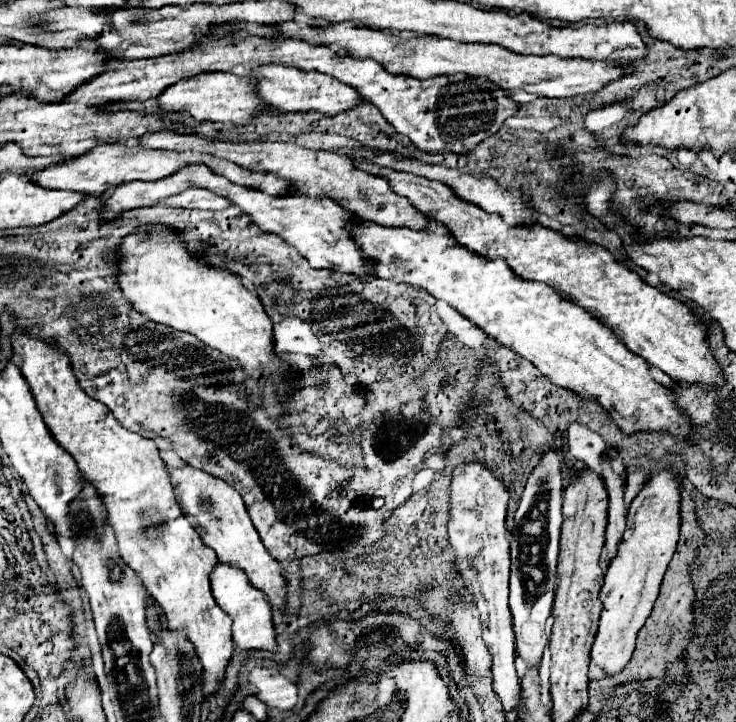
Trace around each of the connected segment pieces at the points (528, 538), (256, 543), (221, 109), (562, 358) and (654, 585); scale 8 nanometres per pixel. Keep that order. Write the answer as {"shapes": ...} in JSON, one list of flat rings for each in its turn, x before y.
{"shapes":[[[564,447,550,449,550,453,542,453,538,465,530,471,526,487,522,491,514,529,510,535,510,557,512,557,512,575,510,575,510,609,514,617,514,633,516,633,516,655,526,661,528,667,538,667,542,659,542,651,548,643,548,617,554,603,554,587,556,587,556,559,558,559,558,539,560,539,560,525,562,525,562,493,564,493,564,479,562,479,562,457]],[[192,465,184,467,168,467,170,473,170,481,176,493,176,501,180,503,180,509,186,517,190,517,190,521,194,523,194,529,198,531,200,539,218,553,220,561,224,563,236,563,240,569,246,571,250,583,258,589,262,589,272,607,280,609,286,597,286,581,280,573,280,563,266,551,266,547,262,545,262,539,258,535,258,531,254,529,246,505,242,501,242,497,236,493,236,489,232,485,228,485,226,481,208,475,206,471,194,469]],[[200,73,166,87,158,97,160,111,188,111,196,121,222,121,226,125,246,125,256,113,268,109,254,93,250,77,236,77,232,73]],[[434,217,426,219,426,229,420,231,350,219,346,231,354,237,366,257,390,267,394,281,426,289,478,325,488,337,526,357,556,385,594,397,610,411,612,419,626,435,648,429,666,429,680,437,690,433,688,417,676,409,674,399,666,393,668,389,648,375,648,363,628,351,606,325,578,305,558,297,548,285,542,285,540,281,522,281,506,261,490,261,478,257,478,253,470,253,454,241,454,235,450,235,446,225,434,221]],[[666,467,654,473,630,503,626,517,626,531,618,547,618,557,608,565,604,575,604,585,600,589,600,601,604,607,600,613,598,633,590,649,590,659,596,667,604,671,606,677,618,675,630,661,636,643,636,633,642,629,644,621,648,619,654,607,660,581,676,551,678,531,680,531,680,483,678,473,672,467]]]}

